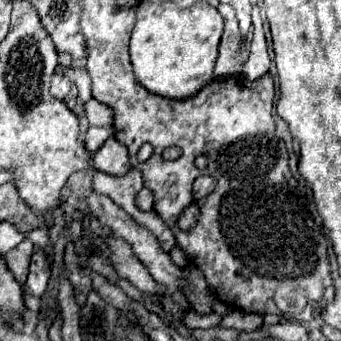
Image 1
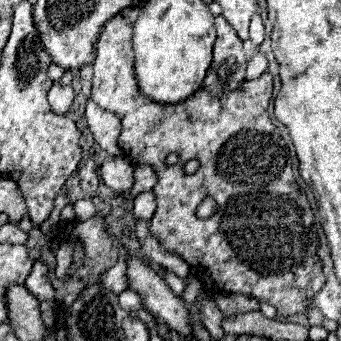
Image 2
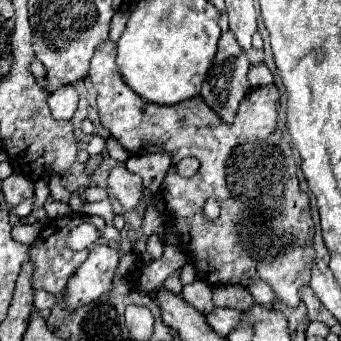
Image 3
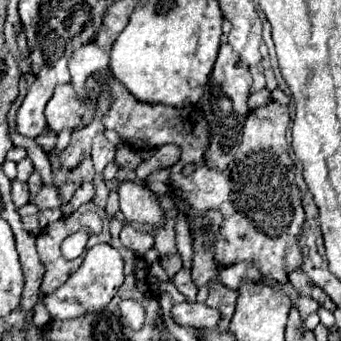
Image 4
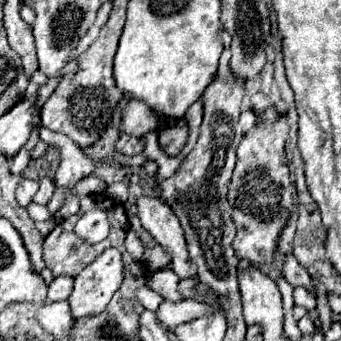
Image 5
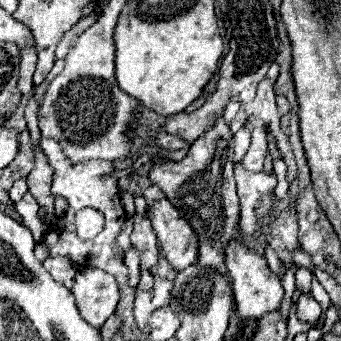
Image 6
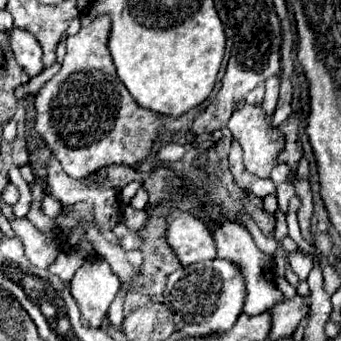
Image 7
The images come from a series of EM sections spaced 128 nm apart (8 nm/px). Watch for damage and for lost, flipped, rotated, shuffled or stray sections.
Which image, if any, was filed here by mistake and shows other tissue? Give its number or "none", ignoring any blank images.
none

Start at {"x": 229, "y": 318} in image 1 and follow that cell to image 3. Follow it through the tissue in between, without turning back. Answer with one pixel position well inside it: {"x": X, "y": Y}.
{"x": 233, "y": 298}

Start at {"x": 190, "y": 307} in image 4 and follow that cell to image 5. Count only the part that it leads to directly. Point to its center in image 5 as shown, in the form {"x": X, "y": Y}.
{"x": 173, "y": 313}

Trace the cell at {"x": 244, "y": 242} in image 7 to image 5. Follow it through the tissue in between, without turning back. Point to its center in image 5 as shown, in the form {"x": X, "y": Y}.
{"x": 262, "y": 300}

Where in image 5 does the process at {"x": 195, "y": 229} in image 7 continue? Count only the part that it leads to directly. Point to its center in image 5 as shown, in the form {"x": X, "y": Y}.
{"x": 160, "y": 222}

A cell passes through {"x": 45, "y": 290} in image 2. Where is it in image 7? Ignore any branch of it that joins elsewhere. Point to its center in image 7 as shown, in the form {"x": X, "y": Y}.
{"x": 94, "y": 287}

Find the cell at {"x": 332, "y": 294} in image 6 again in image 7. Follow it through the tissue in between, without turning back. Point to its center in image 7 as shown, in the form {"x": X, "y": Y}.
{"x": 333, "y": 282}

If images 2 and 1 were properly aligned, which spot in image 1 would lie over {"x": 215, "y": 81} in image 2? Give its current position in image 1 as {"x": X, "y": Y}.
{"x": 219, "y": 81}

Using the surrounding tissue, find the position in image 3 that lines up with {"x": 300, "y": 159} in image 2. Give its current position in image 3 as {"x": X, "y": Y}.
{"x": 302, "y": 158}

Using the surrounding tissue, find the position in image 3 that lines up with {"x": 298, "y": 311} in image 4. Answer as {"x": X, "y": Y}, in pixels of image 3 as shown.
{"x": 299, "y": 317}

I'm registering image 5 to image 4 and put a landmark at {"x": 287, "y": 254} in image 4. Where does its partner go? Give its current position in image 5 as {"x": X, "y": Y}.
{"x": 285, "y": 255}

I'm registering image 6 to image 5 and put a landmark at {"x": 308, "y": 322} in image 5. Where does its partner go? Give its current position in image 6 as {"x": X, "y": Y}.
{"x": 312, "y": 320}

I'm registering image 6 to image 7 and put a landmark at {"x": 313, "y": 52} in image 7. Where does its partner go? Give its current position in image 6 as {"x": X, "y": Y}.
{"x": 311, "y": 52}

